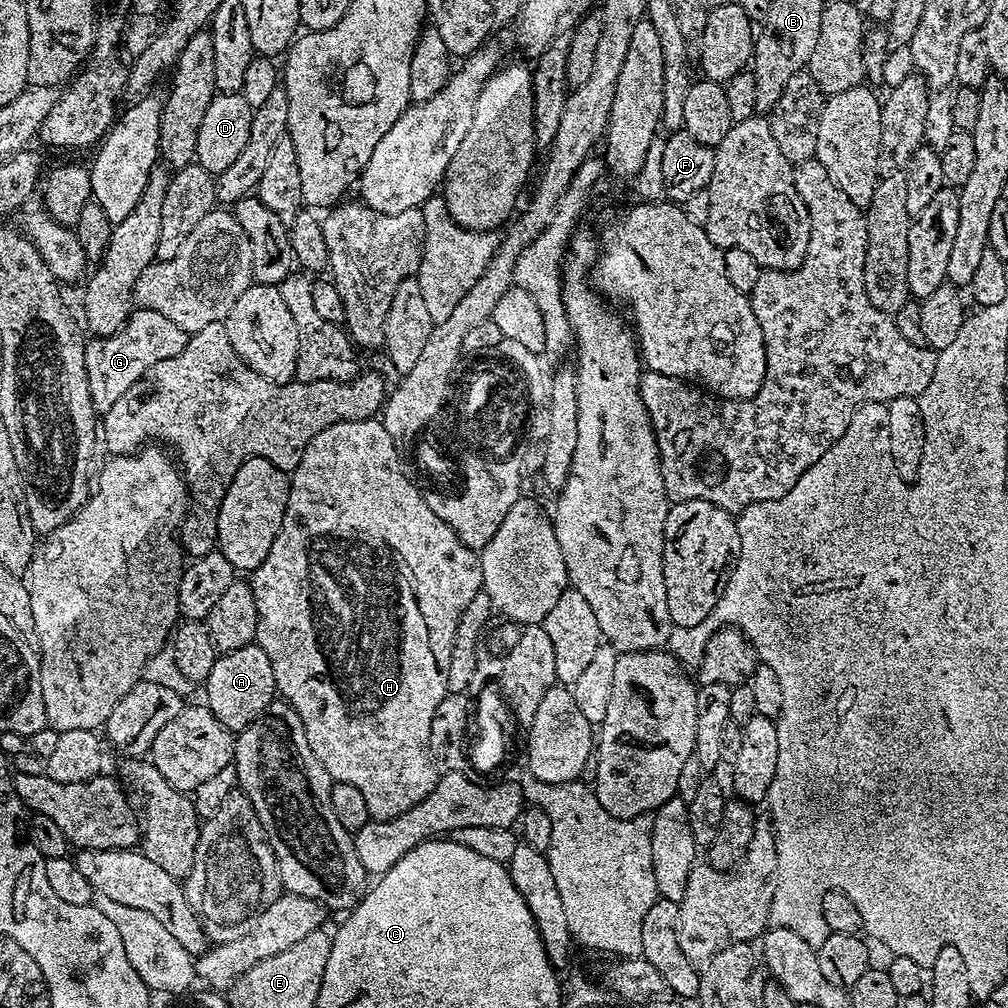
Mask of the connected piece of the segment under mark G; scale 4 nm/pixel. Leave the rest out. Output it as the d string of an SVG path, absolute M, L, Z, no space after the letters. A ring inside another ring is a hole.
M137 307L122 326L122 330L118 330L113 336L105 336L103 339L89 339L84 346L84 362L86 364L86 378L90 388L90 398L92 404L96 407L97 413L108 412L110 406L114 406L114 402L118 402L118 398L122 398L122 394L126 394L126 390L130 390L130 386L134 386L134 382L143 378L146 370L150 370L150 366L158 366L158 362L166 362L166 358L174 358L174 354L182 354L188 338L189 333L184 332L182 326L170 322L170 318L158 314L158 310L146 310Z

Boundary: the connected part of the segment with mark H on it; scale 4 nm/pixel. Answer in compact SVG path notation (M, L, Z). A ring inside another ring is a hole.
M376 418L355 420L354 422L338 422L334 426L326 426L326 430L322 430L322 434L314 434L314 438L310 438L310 446L306 446L306 450L302 454L302 462L298 462L298 466L290 473L286 514L282 518L278 538L274 538L274 546L270 546L270 554L266 558L266 562L262 562L262 566L258 566L250 574L254 602L258 606L258 626L256 627L255 643L259 644L262 650L266 650L266 658L270 658L270 666L274 666L274 682L276 683L279 699L288 707L293 708L302 718L302 726L306 730L306 742L310 746L310 750L314 750L314 758L318 758L318 762L322 762L322 766L332 775L333 781L350 782L350 786L362 790L366 810L369 817L374 820L398 818L398 814L406 814L406 810L418 806L418 802L422 802L422 798L426 798L426 794L430 794L430 790L434 790L438 779L438 769L428 752L430 722L434 718L434 710L438 710L438 702L442 702L442 698L449 693L446 674L450 670L450 650L456 637L458 622L462 618L462 610L466 610L466 605L474 598L474 594L482 591L484 586L482 566L480 565L477 549L462 543L458 538L458 534L454 534L454 530L450 530L450 526L446 526L446 522L442 522L442 518L438 518L438 514L434 514L434 510L430 510L430 506L426 506L425 493L421 489L419 492L412 485L411 478L404 473L404 468L400 465L400 452L401 449L394 442L394 438L390 438L390 434L386 434L384 423Z

